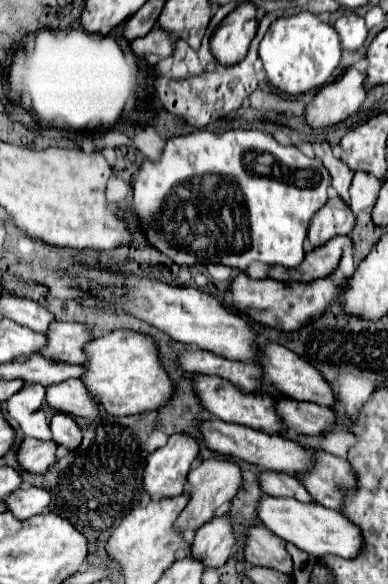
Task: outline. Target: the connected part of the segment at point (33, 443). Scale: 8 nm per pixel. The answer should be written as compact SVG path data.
M26 437L18 449L18 463L30 473L46 473L58 461L58 445L54 441L40 441Z

